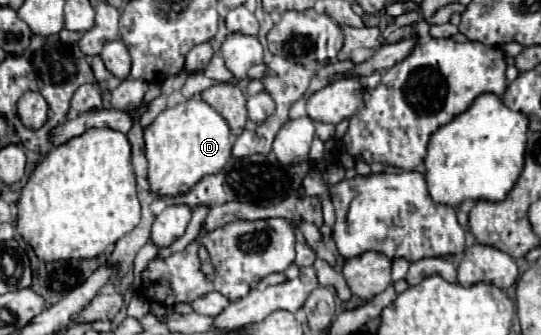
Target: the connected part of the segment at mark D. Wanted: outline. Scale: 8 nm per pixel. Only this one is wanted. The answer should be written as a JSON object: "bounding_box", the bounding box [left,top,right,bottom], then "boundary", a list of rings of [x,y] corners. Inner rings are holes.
{"bounding_box":[143,94,233,196],"boundary":[[[181,94],[181,104],[163,110],[155,122],[143,130],[143,136],[149,162],[149,184],[157,196],[185,194],[203,176],[221,172],[233,150],[233,134],[227,120],[203,102],[200,94],[190,99]]]}

